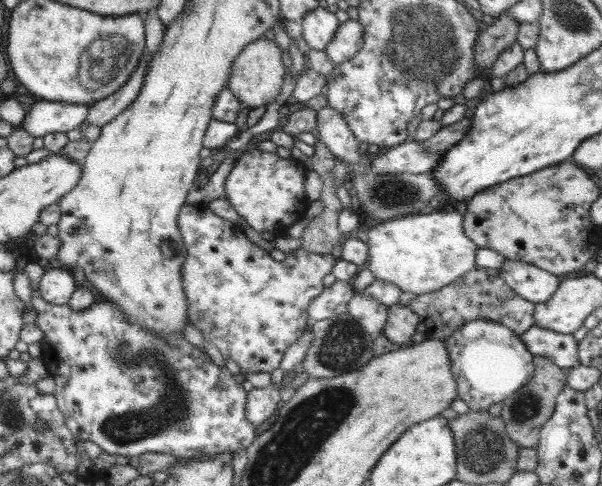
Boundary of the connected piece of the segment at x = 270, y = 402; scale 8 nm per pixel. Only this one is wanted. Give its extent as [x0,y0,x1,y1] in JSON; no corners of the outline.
[245,384,282,429]

